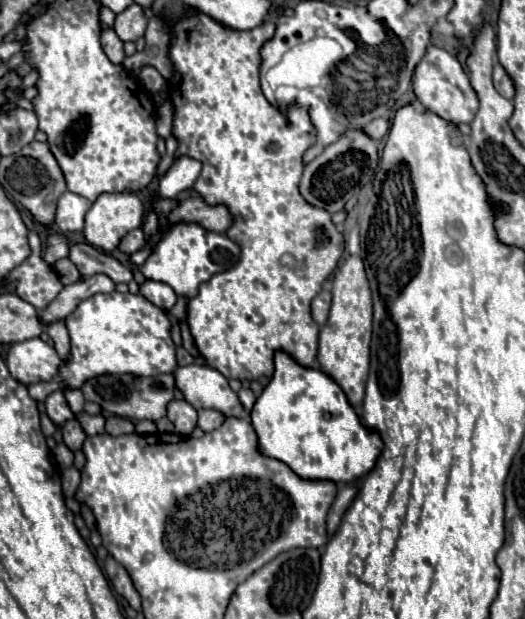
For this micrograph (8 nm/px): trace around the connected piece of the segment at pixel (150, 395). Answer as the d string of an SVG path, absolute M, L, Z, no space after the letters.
M100 375L92 377L82 385L86 401L94 401L102 411L128 419L150 419L158 421L166 415L166 405L174 399L174 377L156 375L156 377L132 377L132 375Z

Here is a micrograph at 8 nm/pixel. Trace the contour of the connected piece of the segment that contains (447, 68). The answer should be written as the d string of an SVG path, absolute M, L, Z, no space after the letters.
M438 47L428 49L424 59L420 61L420 67L416 67L412 87L418 101L426 109L438 113L444 119L450 119L456 123L470 123L478 111L478 95L470 83L468 71L464 71L462 63L444 49L438 49Z

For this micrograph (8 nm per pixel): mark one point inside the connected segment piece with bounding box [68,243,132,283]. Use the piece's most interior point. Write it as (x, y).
(90, 260)

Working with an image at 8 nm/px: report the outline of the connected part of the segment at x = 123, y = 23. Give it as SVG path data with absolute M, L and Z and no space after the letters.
M132 3L128 9L124 9L122 13L116 15L114 31L118 33L118 37L122 41L136 41L138 37L144 35L146 23L148 23L148 19L144 15L144 7L140 7L138 3Z

